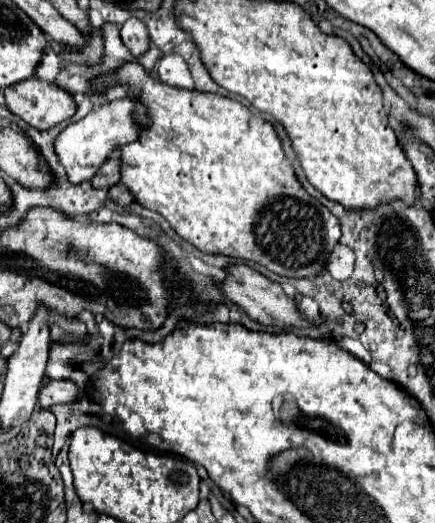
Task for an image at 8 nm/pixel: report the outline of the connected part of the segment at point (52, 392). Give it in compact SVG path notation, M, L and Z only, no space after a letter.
M50 381L42 393L42 405L58 405L58 403L76 403L80 399L80 389L72 381Z

